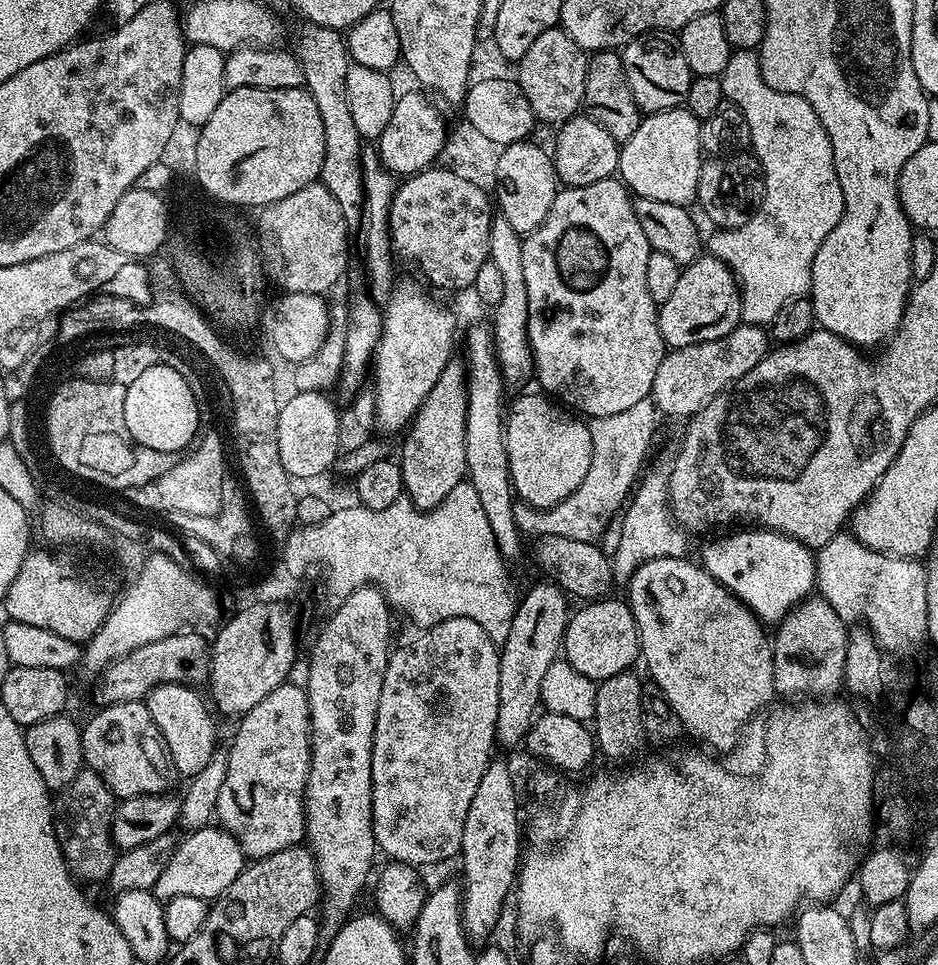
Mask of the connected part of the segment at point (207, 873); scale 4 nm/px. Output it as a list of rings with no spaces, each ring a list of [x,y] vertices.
[[[219,826],[199,828],[183,838],[185,840],[177,843],[170,862],[166,862],[166,870],[162,870],[158,878],[154,889],[156,899],[161,902],[174,898],[202,898],[209,902],[217,900],[246,867],[246,857],[239,842]]]

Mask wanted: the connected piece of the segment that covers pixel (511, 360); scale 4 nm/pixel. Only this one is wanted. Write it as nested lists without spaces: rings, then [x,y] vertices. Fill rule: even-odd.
[[[499,214],[493,215],[490,226],[490,259],[498,271],[502,273],[503,290],[498,306],[491,309],[490,327],[492,342],[496,346],[496,361],[500,363],[500,373],[509,385],[520,384],[531,377],[534,372],[532,363],[532,348],[528,345],[528,299],[526,298],[526,277],[522,275],[522,246],[524,241],[521,233],[506,222],[506,218]]]

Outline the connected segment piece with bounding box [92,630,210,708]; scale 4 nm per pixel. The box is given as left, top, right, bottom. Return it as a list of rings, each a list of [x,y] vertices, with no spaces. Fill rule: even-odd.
[[[185,630],[175,636],[167,636],[158,642],[138,646],[122,658],[109,664],[103,672],[95,677],[96,685],[92,688],[92,700],[96,706],[105,708],[118,702],[144,700],[151,688],[159,684],[187,684],[200,686],[207,681],[210,663],[210,644],[199,636],[199,631]]]

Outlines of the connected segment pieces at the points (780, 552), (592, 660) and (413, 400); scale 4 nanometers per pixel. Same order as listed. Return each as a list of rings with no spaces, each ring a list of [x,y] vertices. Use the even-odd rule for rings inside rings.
[[[759,526],[747,530],[732,530],[729,536],[712,540],[700,552],[699,563],[727,592],[741,600],[765,626],[779,625],[780,621],[802,601],[813,595],[816,583],[816,558],[813,549],[807,548],[792,536],[771,532]]]
[[[605,598],[602,600],[595,600],[584,605],[580,606],[580,610],[576,611],[576,609],[571,613],[569,617],[569,621],[567,624],[567,630],[564,631],[564,643],[562,645],[562,654],[564,659],[568,664],[573,666],[574,670],[578,671],[578,673],[582,674],[584,677],[588,677],[594,682],[599,682],[601,680],[605,680],[606,678],[613,677],[614,674],[622,673],[624,671],[629,671],[634,665],[632,665],[635,661],[636,663],[640,658],[640,639],[638,638],[637,632],[637,623],[634,622],[634,616],[632,612],[632,608],[629,607],[627,601],[623,599],[620,600],[612,600],[613,598]]]
[[[416,284],[398,285],[382,315],[384,329],[374,353],[376,428],[384,434],[403,433],[411,425],[426,394],[434,390],[434,382],[438,382],[438,374],[446,370],[446,362],[453,359],[452,339],[456,336],[456,320]]]

